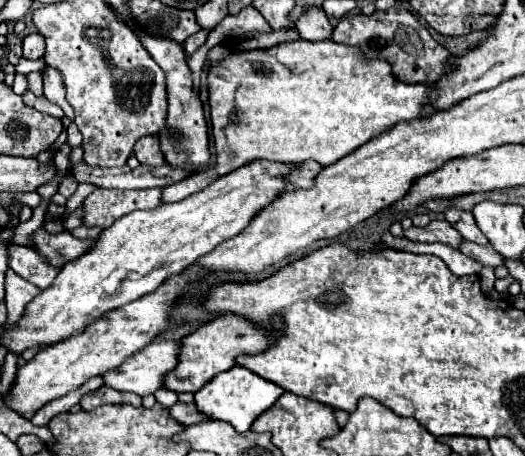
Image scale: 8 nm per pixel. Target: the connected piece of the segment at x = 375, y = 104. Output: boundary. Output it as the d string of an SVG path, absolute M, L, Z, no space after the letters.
M332 39L328 41L292 41L292 43L282 43L282 45L274 45L270 49L254 49L248 53L240 53L240 55L230 55L226 57L222 63L214 65L208 73L208 89L210 89L210 117L212 117L212 133L214 133L214 141L216 141L216 153L218 153L218 163L214 169L206 169L187 177L179 183L168 185L162 189L162 203L176 203L186 199L192 193L202 191L204 187L208 187L214 179L238 169L240 165L254 161L254 159L270 159L270 161L278 161L278 163L300 163L306 159L314 159L316 163L320 163L322 167L328 167L332 163L336 163L338 159L346 157L348 153L356 151L358 147L362 147L364 143L368 143L370 139L378 137L380 133L386 133L388 129L392 129L396 123L400 121L410 121L422 115L422 111L430 105L432 97L430 97L430 87L424 83L416 83L416 85L408 85L402 83L394 77L392 67L388 61L384 59L368 59L358 47L352 45L344 45L344 43L336 43Z

